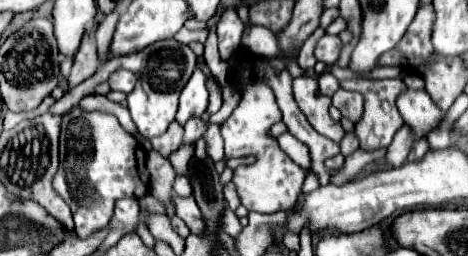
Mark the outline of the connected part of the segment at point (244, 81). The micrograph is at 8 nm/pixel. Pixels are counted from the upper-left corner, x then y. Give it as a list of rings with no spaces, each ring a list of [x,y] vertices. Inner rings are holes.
[[[245,59],[241,65],[235,67],[235,87],[241,91],[241,101],[231,113],[231,117],[221,125],[221,135],[225,139],[225,155],[227,157],[243,157],[243,155],[255,155],[257,161],[249,167],[237,167],[233,175],[233,183],[237,185],[241,203],[249,211],[259,213],[277,213],[277,211],[291,211],[295,207],[297,197],[301,193],[301,185],[305,181],[305,171],[293,163],[285,151],[267,135],[269,127],[277,121],[281,121],[281,111],[275,103],[275,95],[271,87],[251,75],[255,59]]]

